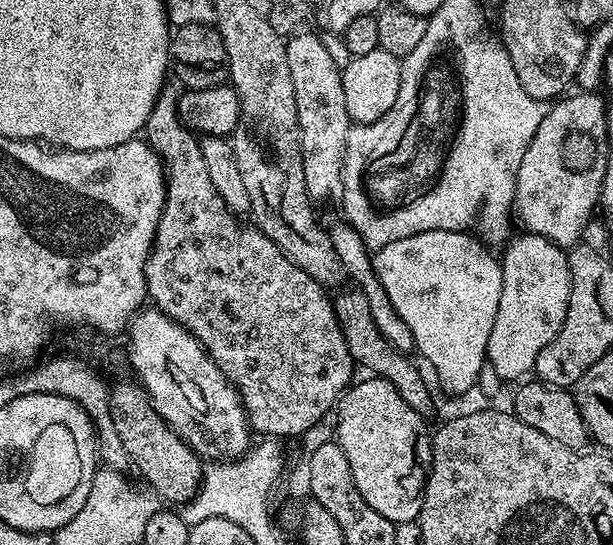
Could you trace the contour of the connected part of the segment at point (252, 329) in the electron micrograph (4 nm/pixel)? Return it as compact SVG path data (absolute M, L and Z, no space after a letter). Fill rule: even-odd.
M163 87L157 93L157 101L153 101L153 109L149 113L149 117L147 118L147 126L145 128L145 139L146 142L150 143L151 147L155 152L159 154L159 158L163 160L163 166L165 168L165 174L167 177L167 196L165 197L165 205L163 206L163 212L161 213L161 221L157 225L157 233L155 234L155 244L151 246L151 249L157 249L157 255L154 255L151 251L149 253L149 257L147 258L147 264L145 265L145 281L147 282L147 299L150 300L158 310L165 312L168 317L174 323L180 323L185 330L191 334L196 341L200 343L202 347L207 350L207 355L212 359L214 363L216 363L221 369L221 373L225 373L225 377L229 380L236 389L239 391L239 396L241 397L241 401L243 402L243 407L247 410L247 421L251 425L252 432L258 433L260 431L260 436L263 437L283 437L279 435L296 435L296 437L302 437L307 434L309 429L313 429L318 423L324 422L328 417L332 414L333 408L338 404L342 394L347 390L348 387L352 386L353 378L351 379L351 374L354 371L357 371L357 364L351 360L351 354L349 353L349 345L345 345L345 337L343 336L343 330L341 329L341 325L337 321L337 313L335 312L335 304L333 302L332 296L328 294L328 292L322 287L320 283L317 281L313 281L313 277L309 277L309 273L305 273L301 269L297 269L297 265L293 265L293 261L289 261L289 257L285 257L285 253L281 253L281 249L276 243L273 241L269 241L269 237L265 237L265 233L259 230L258 226L250 225L251 227L242 227L241 224L238 223L236 212L231 211L225 205L225 201L223 198L216 193L213 189L213 181L209 181L209 173L205 169L205 165L203 164L203 159L199 156L199 139L186 127L185 124L179 120L179 98L175 95L175 91L171 91L171 87ZM201 221L201 281L199 281L199 285L193 285L193 287L185 287L185 285L179 285L181 281L177 281L175 277L165 277L165 275L155 275L155 265L159 265L159 263L163 263L165 259L163 259L163 249L165 249L165 241L167 241L167 231L185 231L185 233L189 233L189 235L183 235L181 239L185 239L187 243L191 243L193 239L195 239L195 235L193 235L193 227L199 227L199 225L193 225L193 223L199 223Z

